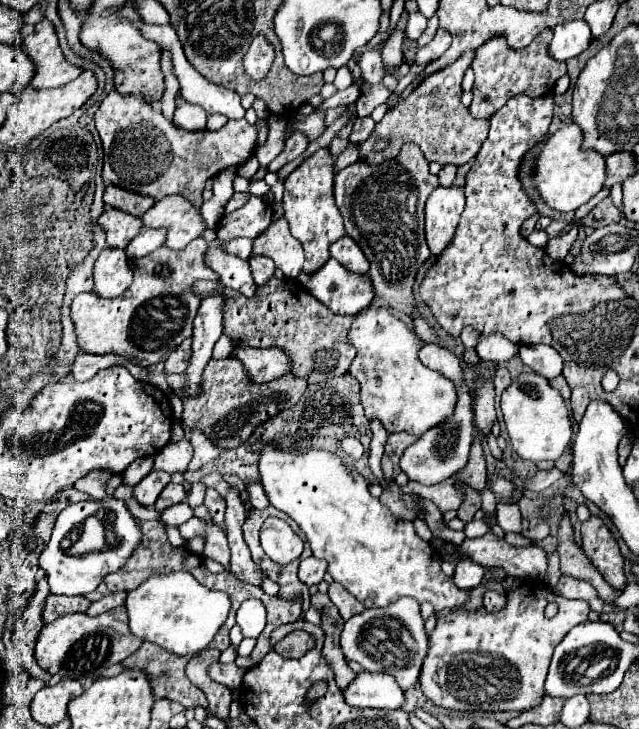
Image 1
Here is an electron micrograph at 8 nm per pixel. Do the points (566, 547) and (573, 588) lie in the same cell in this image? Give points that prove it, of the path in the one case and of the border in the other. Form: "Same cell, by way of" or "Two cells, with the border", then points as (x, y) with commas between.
Two cells, with the border (562, 574), (566, 576), (570, 575), (571, 577), (575, 577), (575, 579), (588, 581), (597, 590), (599, 597), (606, 604), (612, 605)

